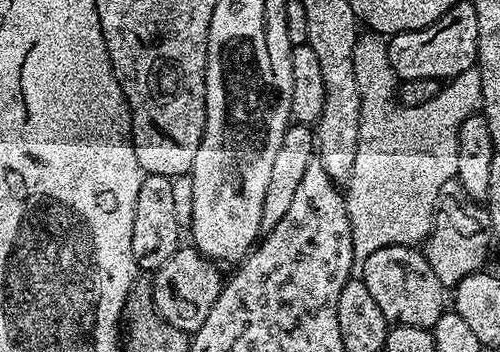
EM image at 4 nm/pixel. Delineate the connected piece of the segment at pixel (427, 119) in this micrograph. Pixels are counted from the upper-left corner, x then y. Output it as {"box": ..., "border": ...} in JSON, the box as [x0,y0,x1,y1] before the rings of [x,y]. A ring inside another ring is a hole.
{"box":[344,33,483,265],"border":[[[365,33],[358,34],[357,44],[355,45],[355,82],[359,84],[359,93],[361,94],[361,124],[359,125],[359,153],[355,153],[355,169],[351,171],[351,177],[347,184],[347,190],[344,192],[345,204],[347,205],[347,213],[351,221],[351,237],[353,238],[353,262],[360,265],[367,261],[367,257],[371,257],[371,253],[375,253],[375,249],[383,249],[391,245],[403,245],[411,247],[414,245],[424,244],[430,231],[435,226],[435,212],[437,210],[437,194],[439,189],[443,189],[443,181],[454,178],[457,174],[457,166],[459,165],[459,129],[461,123],[467,121],[467,117],[478,114],[481,110],[481,98],[483,97],[483,85],[477,70],[468,71],[467,73],[459,73],[454,79],[448,80],[442,86],[439,97],[428,105],[419,105],[418,107],[406,107],[392,103],[395,99],[395,88],[398,86],[399,80],[396,73],[391,69],[388,54],[383,53],[375,44],[369,43],[370,36]]]}

